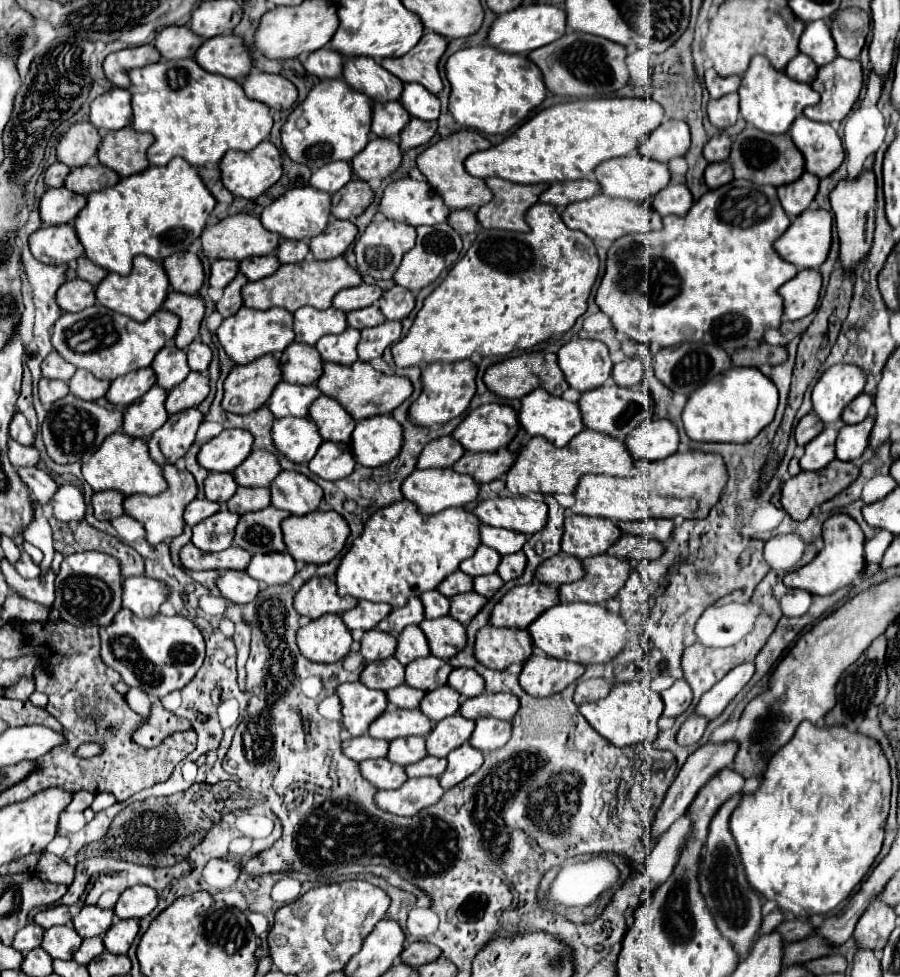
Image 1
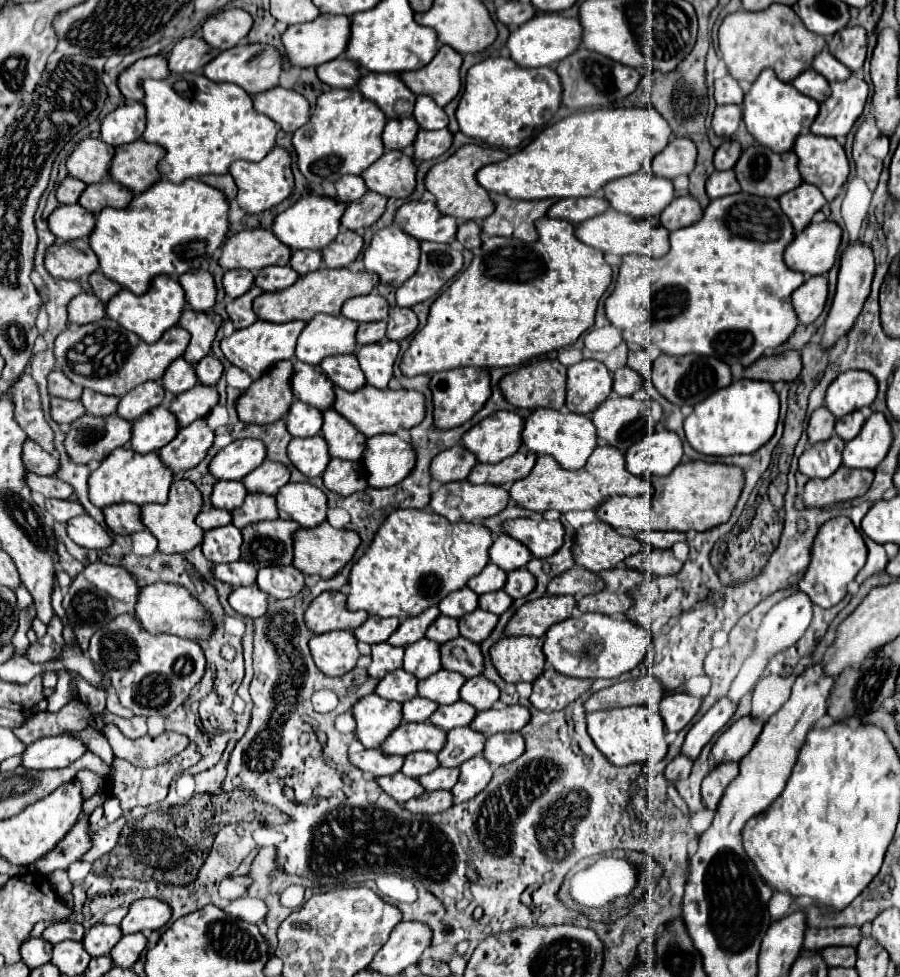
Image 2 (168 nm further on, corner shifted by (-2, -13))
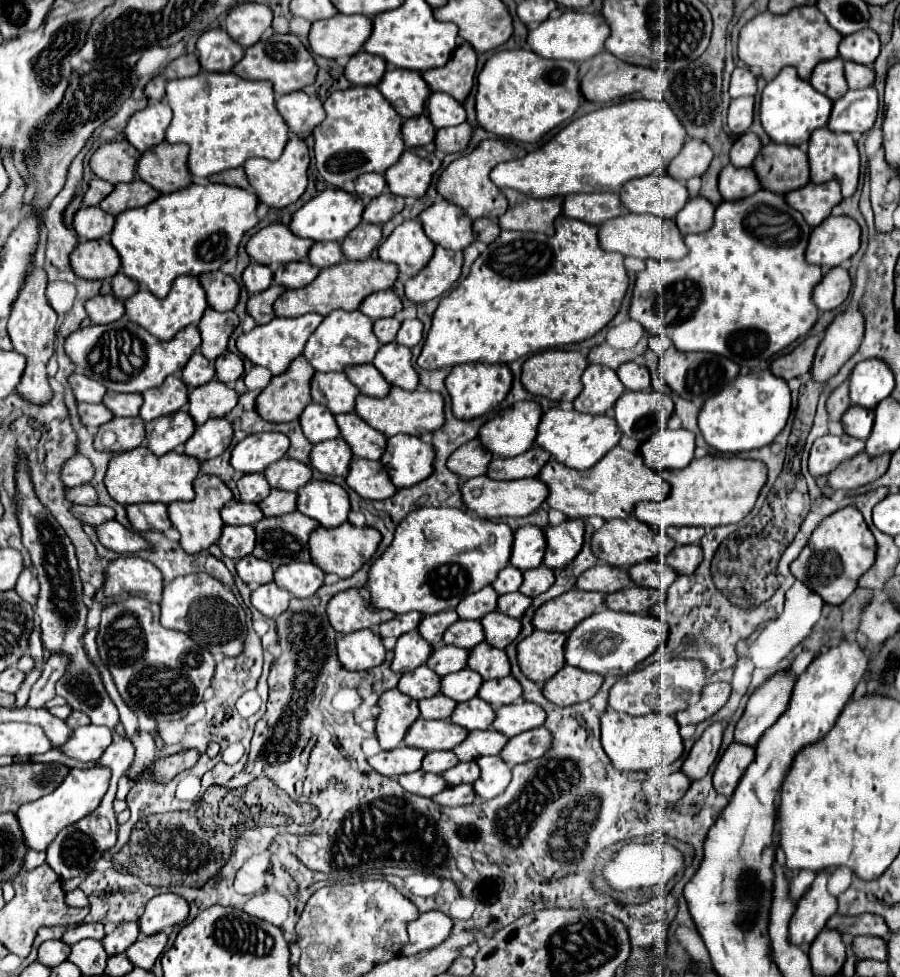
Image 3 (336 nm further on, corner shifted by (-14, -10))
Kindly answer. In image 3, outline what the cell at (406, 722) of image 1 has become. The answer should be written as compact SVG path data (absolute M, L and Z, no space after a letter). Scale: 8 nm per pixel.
M418 717L404 737L404 745L416 747L422 751L434 749L454 749L458 743L466 739L468 731L464 727L454 725L452 721L426 721Z

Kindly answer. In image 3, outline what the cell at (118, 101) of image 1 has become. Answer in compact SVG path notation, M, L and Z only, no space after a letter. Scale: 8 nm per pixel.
M154 103L136 111L126 125L126 139L142 153L164 141L164 131L172 119L172 109L166 103Z

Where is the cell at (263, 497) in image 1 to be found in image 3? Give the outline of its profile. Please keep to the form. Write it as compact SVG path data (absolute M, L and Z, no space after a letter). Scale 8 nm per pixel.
M272 489L270 495L258 503L258 507L264 513L264 517L280 517L292 513L296 511L296 493Z

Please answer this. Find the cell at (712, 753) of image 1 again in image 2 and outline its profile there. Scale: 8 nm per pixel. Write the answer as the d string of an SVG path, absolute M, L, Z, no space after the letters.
M742 716L740 720L736 720L728 730L724 730L718 738L718 742L712 748L712 756L714 756L714 764L724 762L740 762L740 758L744 758L744 754L750 752L750 748L754 746L756 738L762 732L764 722L752 716Z

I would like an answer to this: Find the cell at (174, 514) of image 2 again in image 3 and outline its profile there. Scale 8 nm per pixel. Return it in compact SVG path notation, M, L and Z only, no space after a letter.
M198 475L194 481L194 491L196 497L192 501L174 501L168 505L168 519L172 527L178 529L180 545L188 553L200 553L218 541L224 527L220 519L220 509L232 499L232 491L214 475Z

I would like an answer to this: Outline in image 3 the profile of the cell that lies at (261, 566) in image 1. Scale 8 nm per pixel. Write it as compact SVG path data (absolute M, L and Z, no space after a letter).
M288 563L280 565L274 573L274 583L294 597L312 597L322 585L324 571L314 563Z

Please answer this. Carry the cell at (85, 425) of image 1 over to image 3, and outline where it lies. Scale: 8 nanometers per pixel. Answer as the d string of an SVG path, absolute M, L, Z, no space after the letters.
M114 417L110 423L104 423L102 427L98 427L98 433L94 437L94 447L98 451L104 451L104 447L100 445L100 435L102 431L112 429L116 433L116 443L108 449L110 453L122 453L122 451L130 451L134 447L138 447L146 433L144 433L144 421L140 417Z

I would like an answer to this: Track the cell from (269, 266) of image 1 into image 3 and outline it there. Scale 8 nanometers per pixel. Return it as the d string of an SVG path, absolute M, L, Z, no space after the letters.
M294 261L280 265L274 271L274 281L286 289L298 289L312 283L318 275L318 267L312 267L308 261Z

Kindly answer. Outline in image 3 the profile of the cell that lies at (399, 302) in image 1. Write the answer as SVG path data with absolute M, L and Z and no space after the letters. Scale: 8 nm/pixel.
M408 319L408 321L402 321L402 327L396 335L396 341L400 345L406 345L406 347L414 347L420 339L422 339L422 321L420 319Z

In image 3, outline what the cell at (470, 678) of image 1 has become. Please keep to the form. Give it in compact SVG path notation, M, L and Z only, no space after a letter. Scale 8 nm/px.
M510 675L504 679L498 679L498 681L484 681L478 691L478 697L484 699L486 703L490 703L492 707L502 707L502 705L514 703L520 699L520 695L522 695L522 687Z

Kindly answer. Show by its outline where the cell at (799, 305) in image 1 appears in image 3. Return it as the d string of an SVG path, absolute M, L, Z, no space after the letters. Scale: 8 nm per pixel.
M834 267L830 269L822 281L814 287L812 299L818 307L818 311L832 311L836 309L850 293L850 275L846 267Z

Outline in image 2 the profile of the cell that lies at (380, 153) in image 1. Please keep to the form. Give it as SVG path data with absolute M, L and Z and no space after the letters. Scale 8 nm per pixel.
M388 150L380 162L374 162L362 178L366 186L386 198L408 198L416 188L416 164L414 158L406 158L400 150Z

